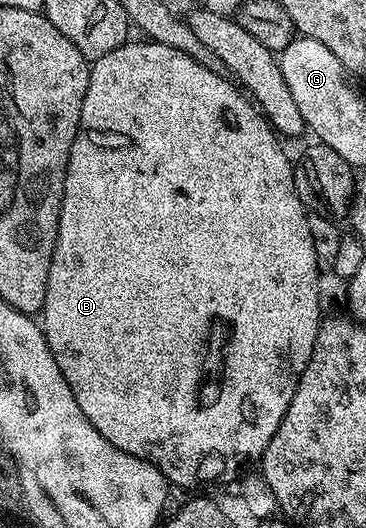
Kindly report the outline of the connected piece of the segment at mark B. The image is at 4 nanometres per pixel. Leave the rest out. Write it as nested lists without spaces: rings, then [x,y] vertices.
[[[127,41],[119,49],[111,49],[111,53],[92,60],[89,68],[87,97],[83,97],[81,124],[77,127],[77,136],[69,150],[65,192],[57,226],[57,248],[53,251],[51,269],[47,277],[45,310],[40,312],[39,323],[45,332],[45,340],[51,349],[51,357],[55,357],[55,365],[59,365],[59,373],[63,373],[63,377],[67,377],[67,385],[71,385],[71,393],[75,397],[79,409],[83,409],[83,417],[87,417],[87,421],[91,421],[91,425],[95,425],[95,429],[99,429],[99,433],[103,437],[107,437],[107,441],[111,441],[111,445],[115,445],[115,449],[123,449],[135,457],[155,464],[174,488],[193,487],[196,483],[213,483],[216,479],[229,479],[233,474],[236,476],[242,470],[240,467],[244,463],[249,463],[252,459],[253,462],[260,460],[271,437],[275,437],[275,429],[279,429],[279,425],[287,413],[287,405],[291,405],[291,397],[295,397],[299,377],[303,373],[303,369],[307,369],[307,361],[311,357],[317,334],[321,328],[323,312],[321,312],[321,287],[317,284],[319,272],[315,261],[315,244],[311,241],[311,229],[307,226],[307,208],[295,189],[294,160],[292,158],[289,160],[288,153],[281,148],[282,140],[273,130],[268,119],[255,106],[254,100],[232,78],[218,77],[215,73],[211,73],[211,69],[199,65],[199,61],[195,61],[190,55],[179,49],[171,49],[167,45],[159,45],[152,41],[133,42]]]

